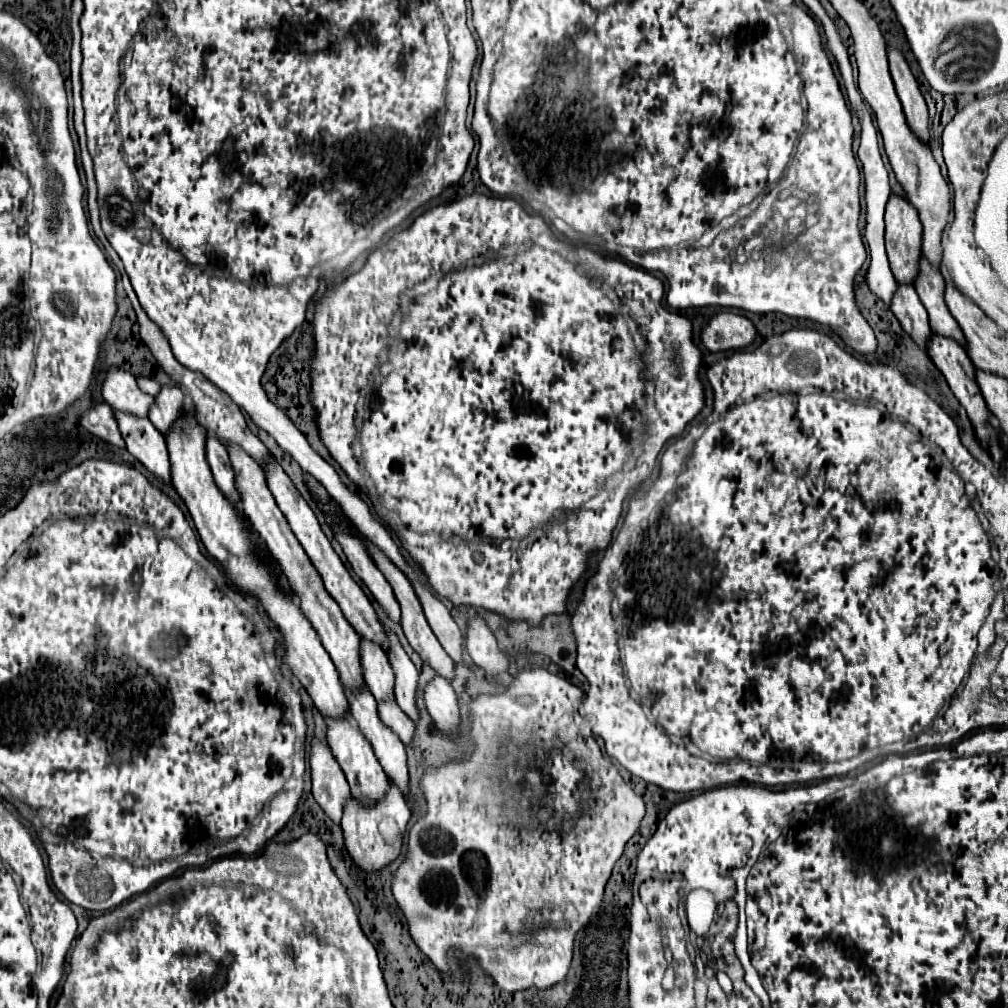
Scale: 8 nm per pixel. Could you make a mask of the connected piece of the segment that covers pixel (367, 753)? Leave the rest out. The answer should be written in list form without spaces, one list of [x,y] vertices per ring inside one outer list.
[[[351,717],[331,719],[331,721],[325,719],[325,723],[327,723],[327,741],[331,747],[331,753],[345,773],[345,779],[351,787],[351,795],[353,797],[367,797],[367,801],[379,801],[379,797],[383,797],[383,793],[387,793],[389,779],[383,773],[383,769],[379,767],[379,761],[377,761],[375,753],[371,751],[371,745],[365,739],[365,735],[359,731],[355,721],[351,721]]]

